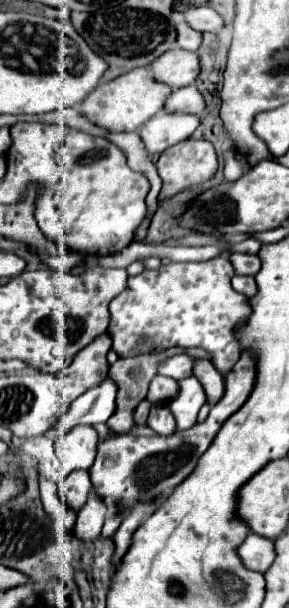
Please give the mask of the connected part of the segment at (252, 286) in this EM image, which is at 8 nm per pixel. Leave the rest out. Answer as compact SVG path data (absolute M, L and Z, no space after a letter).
M234 276L231 280L232 287L237 292L252 297L257 293L257 285L254 276Z

